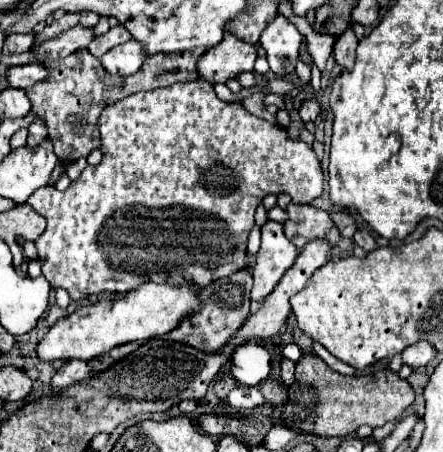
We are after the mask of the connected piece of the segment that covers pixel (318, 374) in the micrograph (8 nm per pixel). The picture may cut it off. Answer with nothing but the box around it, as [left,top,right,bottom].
[282,354,414,436]

